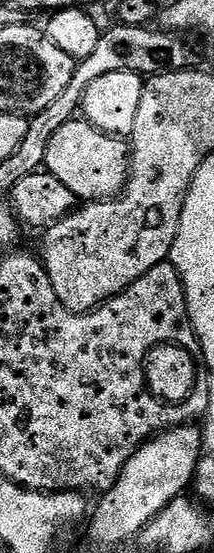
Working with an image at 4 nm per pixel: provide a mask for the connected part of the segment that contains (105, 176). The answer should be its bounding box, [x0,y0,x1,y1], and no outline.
[44,118,130,202]

